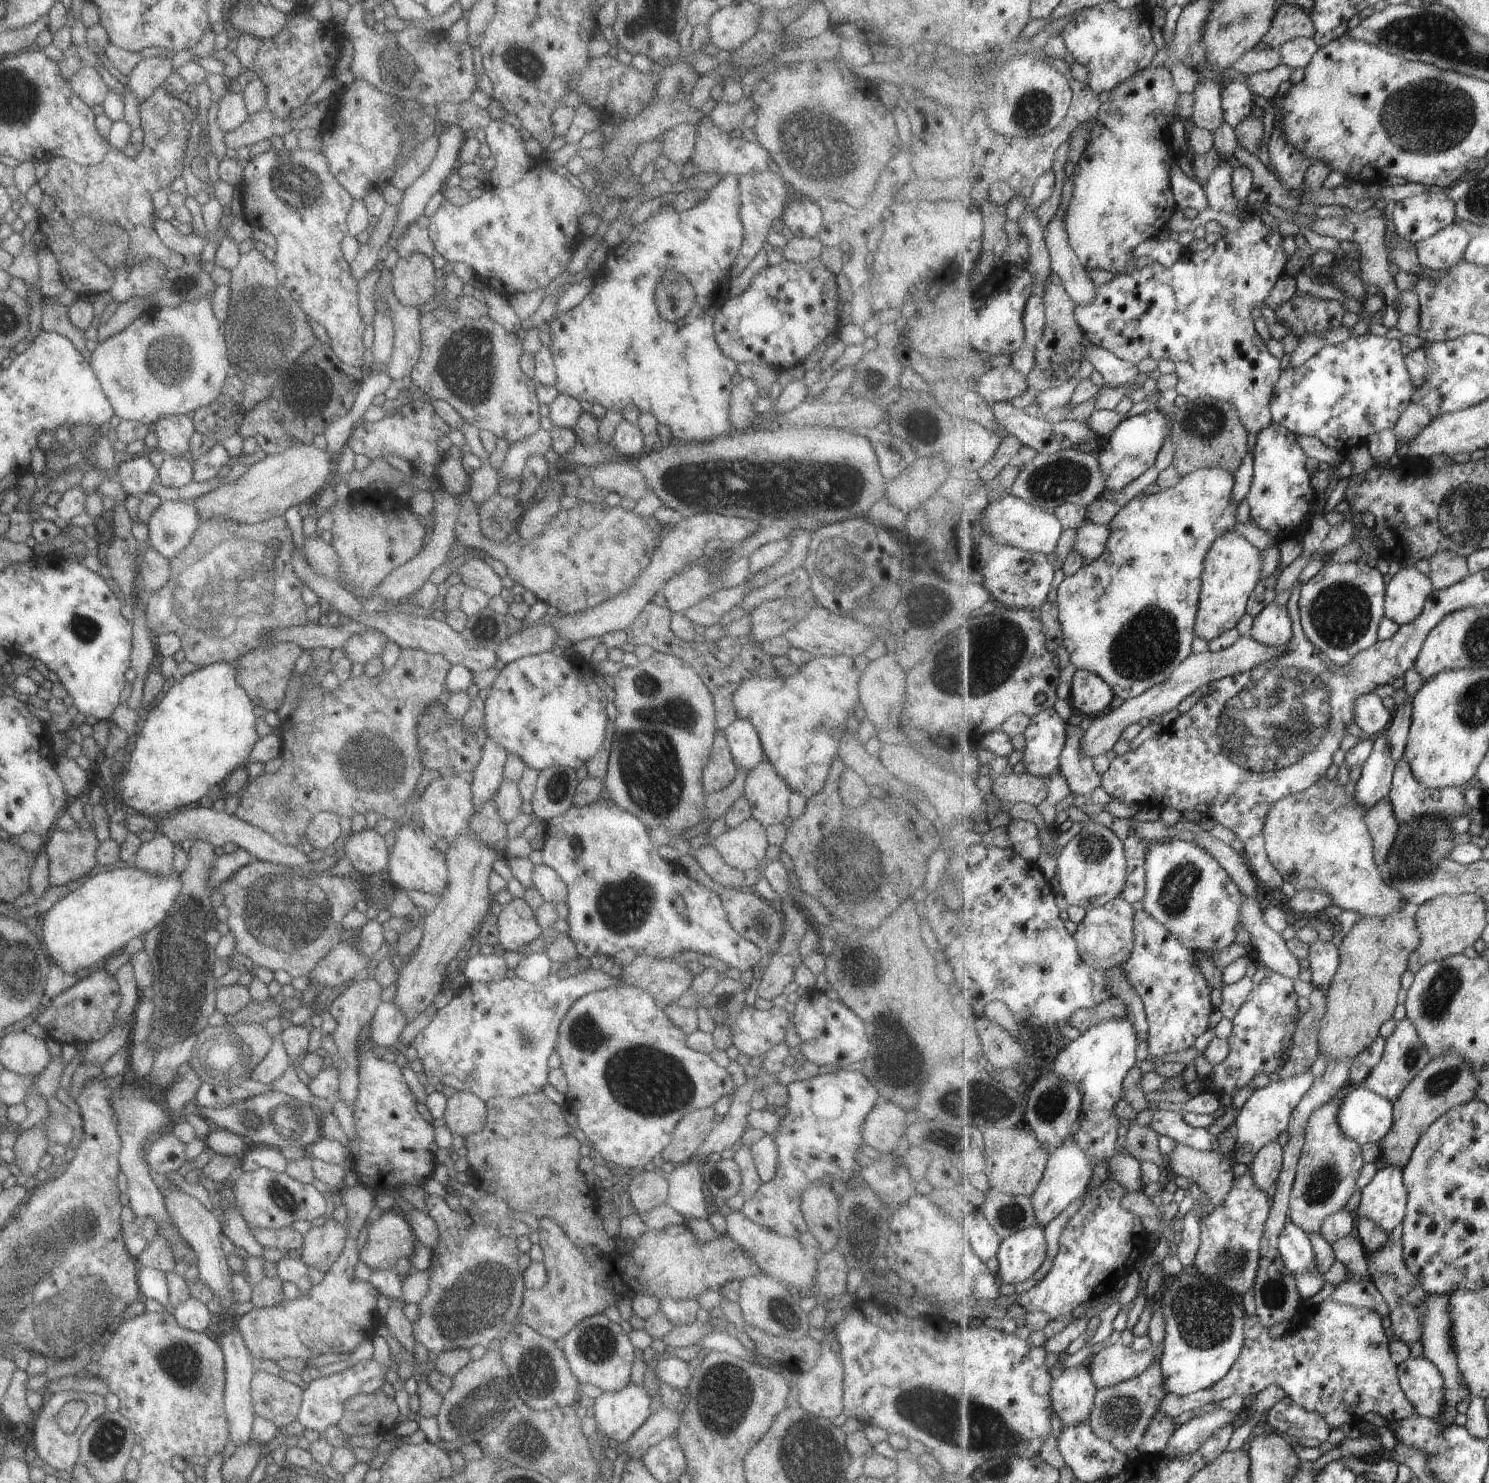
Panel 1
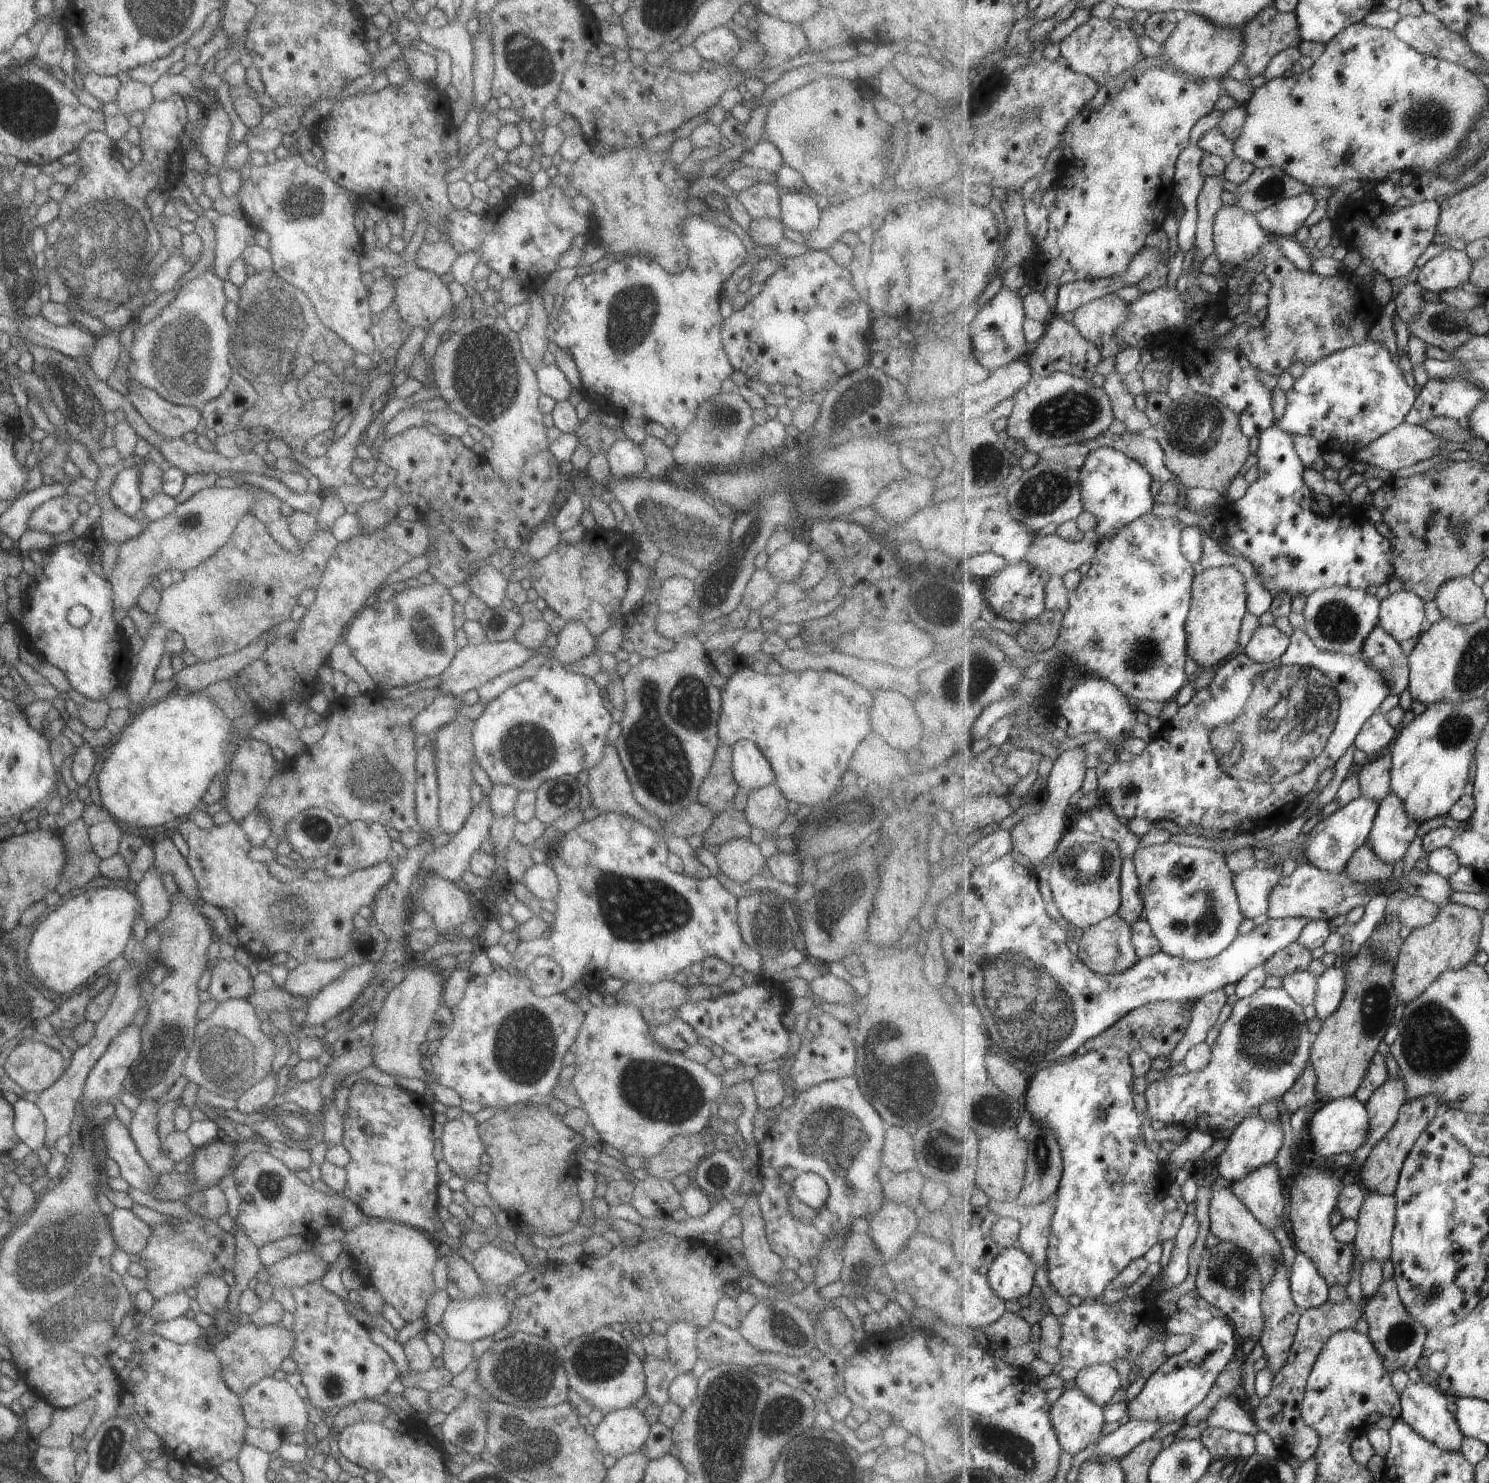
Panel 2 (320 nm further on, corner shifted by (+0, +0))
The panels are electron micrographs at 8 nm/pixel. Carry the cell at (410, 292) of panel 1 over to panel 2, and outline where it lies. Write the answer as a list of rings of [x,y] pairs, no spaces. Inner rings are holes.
[[[409,266],[407,274],[393,280],[394,298],[392,306],[399,318],[409,327],[431,327],[442,315],[445,315],[452,306],[447,286],[441,282],[438,275],[429,270]]]

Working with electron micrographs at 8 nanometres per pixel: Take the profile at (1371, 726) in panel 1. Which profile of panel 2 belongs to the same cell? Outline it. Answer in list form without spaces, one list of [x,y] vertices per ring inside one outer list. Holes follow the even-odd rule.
[[[1377,712],[1361,729],[1360,735],[1356,738],[1355,746],[1369,756],[1375,756],[1381,750],[1389,748],[1389,744],[1393,744],[1398,733],[1399,728],[1393,728],[1385,715]]]

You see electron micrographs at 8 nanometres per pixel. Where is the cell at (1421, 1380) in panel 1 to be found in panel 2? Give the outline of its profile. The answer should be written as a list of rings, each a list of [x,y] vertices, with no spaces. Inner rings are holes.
[[[1423,1380],[1418,1383],[1409,1382],[1400,1397],[1402,1402],[1400,1417],[1408,1426],[1412,1426],[1417,1434],[1438,1445],[1443,1450],[1460,1452],[1466,1436],[1464,1432],[1461,1432],[1456,1416],[1449,1412],[1449,1398],[1440,1388]]]

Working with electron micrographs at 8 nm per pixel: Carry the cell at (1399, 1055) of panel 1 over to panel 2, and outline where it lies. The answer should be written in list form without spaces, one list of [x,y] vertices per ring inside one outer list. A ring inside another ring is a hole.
[[[1402,1079],[1390,1080],[1383,1084],[1367,1102],[1369,1111],[1370,1131],[1366,1143],[1357,1149],[1351,1163],[1353,1170],[1363,1168],[1372,1154],[1372,1150],[1389,1134],[1396,1125],[1400,1110],[1407,1102],[1407,1090]]]

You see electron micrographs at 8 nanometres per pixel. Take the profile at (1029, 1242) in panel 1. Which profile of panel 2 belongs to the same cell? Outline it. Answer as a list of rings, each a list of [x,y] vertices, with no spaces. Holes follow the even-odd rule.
[[[1019,1246],[1009,1247],[985,1268],[993,1290],[1005,1301],[1029,1296],[1035,1288],[1037,1265]]]

